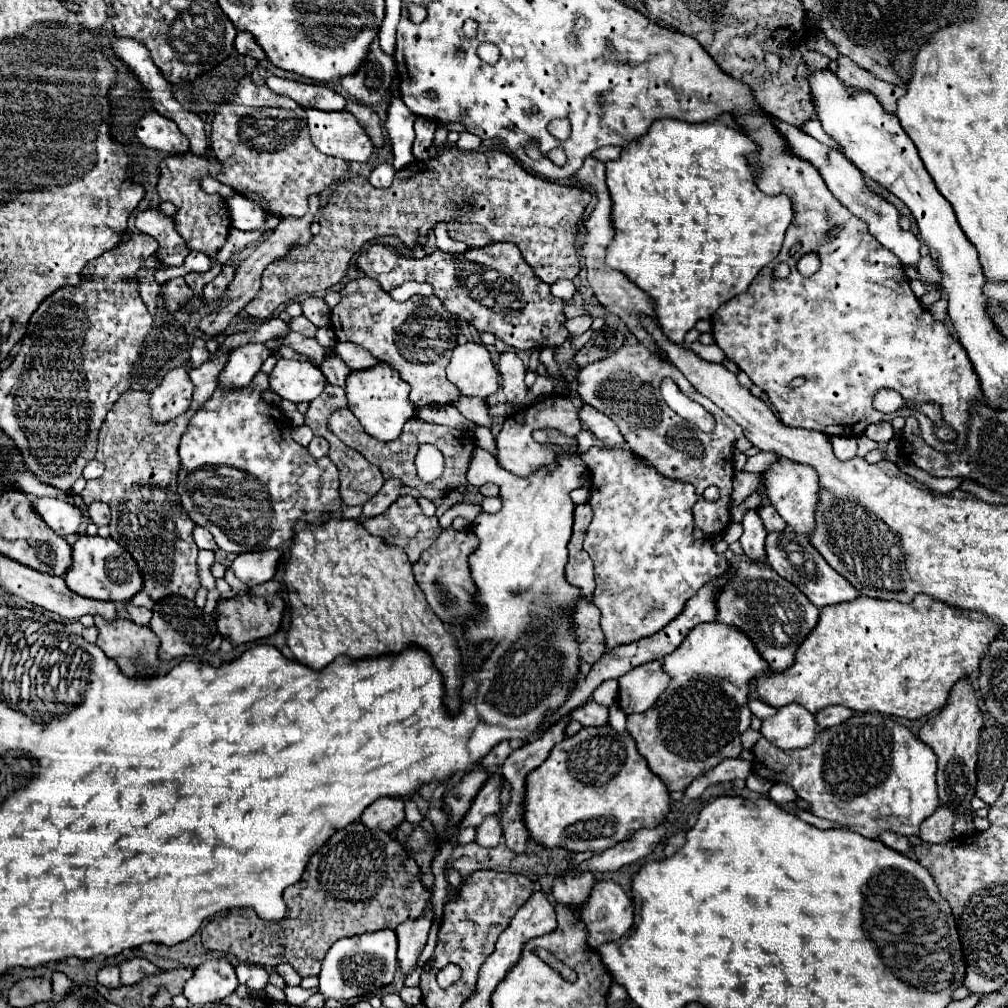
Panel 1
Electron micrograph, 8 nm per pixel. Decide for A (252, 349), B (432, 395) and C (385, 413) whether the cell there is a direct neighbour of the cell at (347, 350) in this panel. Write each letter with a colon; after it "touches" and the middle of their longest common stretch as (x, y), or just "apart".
A: apart
B: touches (363, 347)
C: touches (365, 368)

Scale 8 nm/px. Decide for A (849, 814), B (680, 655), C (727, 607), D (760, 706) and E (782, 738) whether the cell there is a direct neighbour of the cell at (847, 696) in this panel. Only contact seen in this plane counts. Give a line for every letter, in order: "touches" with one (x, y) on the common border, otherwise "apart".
A: touches (871, 712)
B: touches (760, 674)
C: touches (798, 647)
D: touches (767, 703)
E: touches (798, 704)

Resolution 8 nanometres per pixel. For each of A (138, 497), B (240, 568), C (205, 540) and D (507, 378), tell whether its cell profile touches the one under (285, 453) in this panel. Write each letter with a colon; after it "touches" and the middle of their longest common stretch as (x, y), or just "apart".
A: touches (179, 459)
B: touches (259, 550)
C: touches (210, 534)
D: apart

